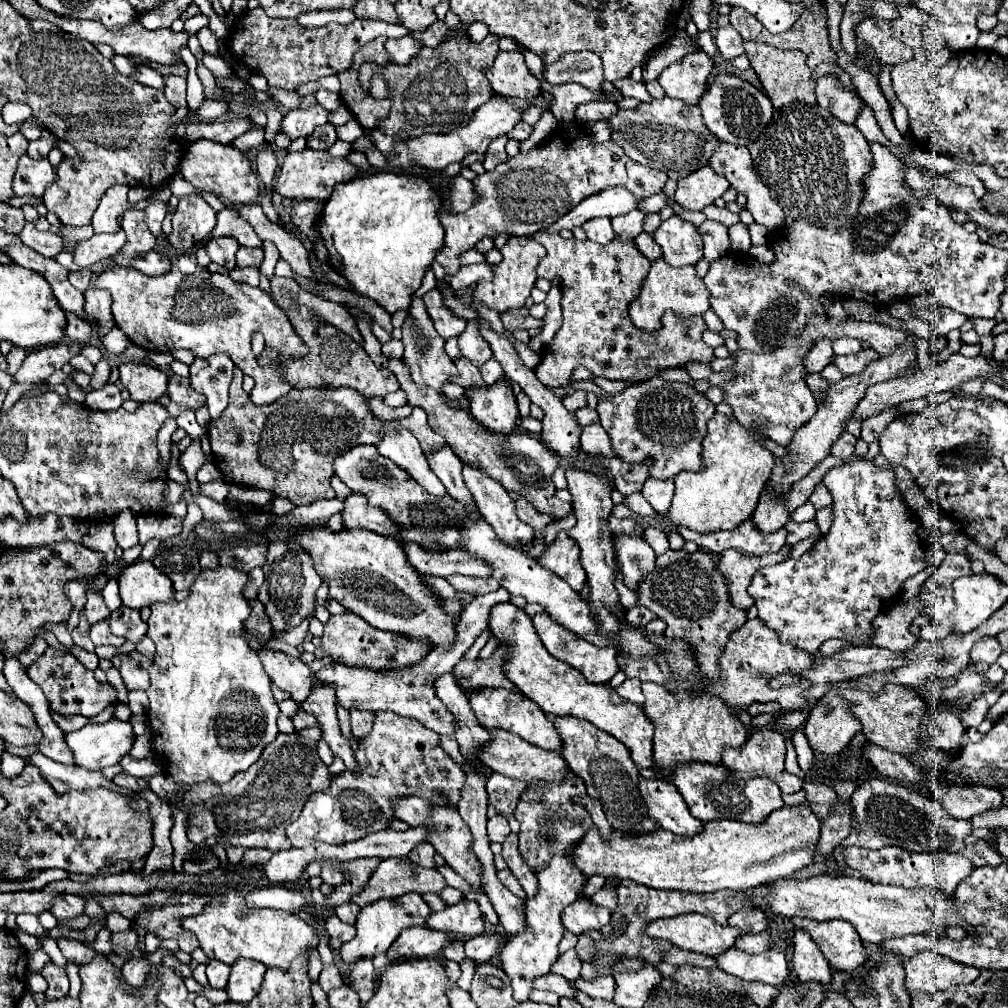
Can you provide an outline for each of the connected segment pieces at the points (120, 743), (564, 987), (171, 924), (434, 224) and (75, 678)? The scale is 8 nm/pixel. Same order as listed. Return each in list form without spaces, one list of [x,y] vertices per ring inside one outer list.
[[[112,718],[106,724],[86,724],[84,728],[66,734],[66,744],[74,752],[76,766],[102,770],[118,764],[130,752],[134,730],[130,722]]]
[[[548,974],[548,976],[540,978],[540,980],[536,980],[534,988],[538,988],[538,990],[548,990],[548,992],[556,992],[558,996],[564,996],[564,998],[574,998],[576,992],[578,992],[578,990],[576,990],[564,976],[560,976],[560,974]]]
[[[196,896],[186,906],[160,906],[160,908],[148,908],[136,916],[136,922],[140,926],[146,926],[148,932],[154,932],[160,938],[170,938],[178,942],[178,948],[184,952],[194,952],[200,944],[196,936],[190,930],[182,928],[184,916],[200,914],[206,906],[206,898]]]
[[[374,172],[364,178],[338,184],[326,202],[326,212],[320,220],[318,232],[328,248],[328,262],[334,270],[354,286],[354,290],[370,300],[378,302],[386,312],[408,310],[412,294],[420,288],[426,270],[432,266],[440,248],[444,248],[444,228],[440,226],[438,212],[442,210],[440,200],[442,186],[436,178],[420,178],[408,172]]]
[[[46,648],[46,652],[26,668],[28,676],[32,678],[32,682],[36,682],[46,700],[50,702],[50,706],[64,714],[64,716],[72,716],[72,714],[80,714],[80,716],[96,716],[100,714],[104,708],[108,708],[110,704],[118,702],[118,692],[114,690],[112,684],[100,684],[94,678],[94,672],[84,668],[72,654],[68,652],[58,652],[54,648]]]

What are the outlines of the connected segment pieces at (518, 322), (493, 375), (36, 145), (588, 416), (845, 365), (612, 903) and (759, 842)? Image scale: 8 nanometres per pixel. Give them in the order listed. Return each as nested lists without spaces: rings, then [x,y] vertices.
[[[520,308],[516,312],[504,312],[500,314],[500,320],[504,324],[504,328],[508,332],[514,332],[514,330],[530,330],[530,328],[542,328],[542,320],[536,320],[528,314],[526,308]]]
[[[488,360],[488,364],[484,364],[484,368],[480,368],[480,372],[482,372],[482,376],[484,376],[488,386],[496,384],[500,380],[500,376],[504,378],[504,370],[496,360]]]
[[[46,130],[46,132],[42,132],[42,136],[40,136],[38,140],[30,142],[30,146],[28,146],[28,156],[30,156],[30,158],[34,158],[34,160],[46,158],[46,156],[48,156],[48,152],[52,150],[54,140],[56,140],[56,136],[52,136],[48,130]]]
[[[587,406],[576,410],[576,412],[574,412],[574,415],[576,415],[576,419],[581,426],[599,422],[599,416],[596,410],[592,410]]]
[[[868,348],[850,356],[834,356],[834,366],[844,376],[852,376],[852,374],[860,374],[874,358],[878,358],[878,352],[872,352],[872,348]]]
[[[601,889],[591,899],[596,904],[608,908],[613,913],[617,907],[617,889]]]
[[[810,802],[798,806],[784,806],[768,816],[764,824],[744,824],[736,820],[712,820],[706,822],[702,832],[696,836],[674,836],[668,830],[656,828],[642,836],[624,834],[620,830],[612,830],[610,838],[604,840],[600,830],[592,826],[582,840],[572,848],[572,860],[584,876],[616,876],[620,880],[634,880],[636,884],[644,884],[648,888],[662,890],[688,890],[688,892],[718,892],[718,890],[748,890],[766,882],[776,882],[778,878],[788,878],[798,870],[810,866],[816,856],[816,844],[820,838],[820,818],[812,812]]]

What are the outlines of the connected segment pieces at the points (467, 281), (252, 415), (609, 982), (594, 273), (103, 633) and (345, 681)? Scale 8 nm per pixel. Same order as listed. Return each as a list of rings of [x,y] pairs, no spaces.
[[[482,262],[482,264],[470,264],[470,266],[462,266],[458,270],[458,274],[452,276],[450,280],[450,286],[454,290],[462,290],[462,288],[468,288],[480,280],[492,280],[492,264],[488,262]]]
[[[242,370],[234,372],[234,380],[230,384],[230,404],[222,412],[216,424],[210,422],[208,438],[214,456],[214,464],[220,468],[224,480],[228,484],[248,486],[248,488],[264,488],[276,492],[280,498],[292,500],[296,506],[312,504],[322,498],[334,498],[336,492],[330,486],[332,460],[354,448],[356,444],[380,444],[382,440],[382,422],[374,422],[372,414],[368,412],[368,402],[352,388],[336,388],[336,390],[290,390],[286,396],[272,404],[256,406],[252,404],[250,396],[242,390]]]
[[[600,976],[600,978],[596,978],[596,980],[578,978],[578,980],[574,980],[574,986],[576,986],[580,992],[588,994],[590,998],[600,998],[600,1000],[608,1000],[608,1002],[612,1002],[614,988],[616,988],[612,976]]]
[[[536,232],[534,238],[546,248],[546,256],[540,260],[536,272],[540,278],[552,280],[554,276],[562,278],[562,316],[564,316],[564,324],[558,330],[558,334],[554,336],[554,340],[550,342],[550,346],[544,348],[542,352],[542,362],[536,366],[536,376],[544,386],[550,388],[566,388],[568,386],[568,378],[572,376],[572,372],[578,366],[586,366],[588,370],[592,370],[594,376],[604,376],[610,380],[624,380],[624,382],[642,382],[648,380],[664,370],[670,368],[682,368],[686,364],[692,362],[702,362],[702,364],[710,364],[716,356],[714,356],[714,348],[710,348],[704,340],[702,334],[706,330],[704,318],[702,316],[691,316],[690,318],[682,318],[676,316],[672,310],[664,310],[660,322],[670,325],[670,332],[640,332],[630,316],[628,316],[628,306],[636,300],[636,296],[640,294],[640,286],[650,270],[650,262],[644,260],[644,256],[640,256],[640,252],[636,252],[632,242],[618,242],[612,240],[612,244],[600,246],[596,242],[580,242],[576,238],[564,240],[560,234],[548,234],[548,232]]]
[[[108,618],[92,624],[90,638],[92,638],[92,642],[94,642],[96,646],[98,646],[98,644],[112,644],[112,642],[114,642],[114,636],[112,636],[112,632],[110,632],[110,622],[108,622]]]
[[[500,588],[494,594],[484,594],[484,596],[476,596],[470,604],[464,606],[464,612],[460,616],[460,622],[456,624],[456,636],[450,644],[444,646],[436,646],[428,658],[424,662],[420,662],[416,668],[412,666],[410,670],[388,670],[388,672],[372,672],[368,668],[344,668],[342,664],[328,664],[324,666],[320,672],[312,674],[312,684],[328,684],[334,686],[336,690],[336,702],[346,708],[346,710],[370,710],[370,712],[380,712],[380,710],[390,710],[396,712],[400,716],[408,716],[414,718],[418,722],[422,722],[426,728],[432,728],[436,734],[454,734],[454,716],[446,710],[446,706],[440,702],[440,698],[436,696],[436,688],[434,682],[450,672],[460,658],[466,654],[466,650],[474,644],[474,640],[478,638],[478,634],[482,630],[486,630],[488,620],[490,620],[490,610],[500,604],[500,602],[508,602],[510,594]]]

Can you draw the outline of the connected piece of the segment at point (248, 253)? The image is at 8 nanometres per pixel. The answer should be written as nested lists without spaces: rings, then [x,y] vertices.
[[[240,248],[238,254],[236,254],[236,264],[238,268],[244,268],[244,266],[260,266],[264,260],[264,252],[262,248]]]

